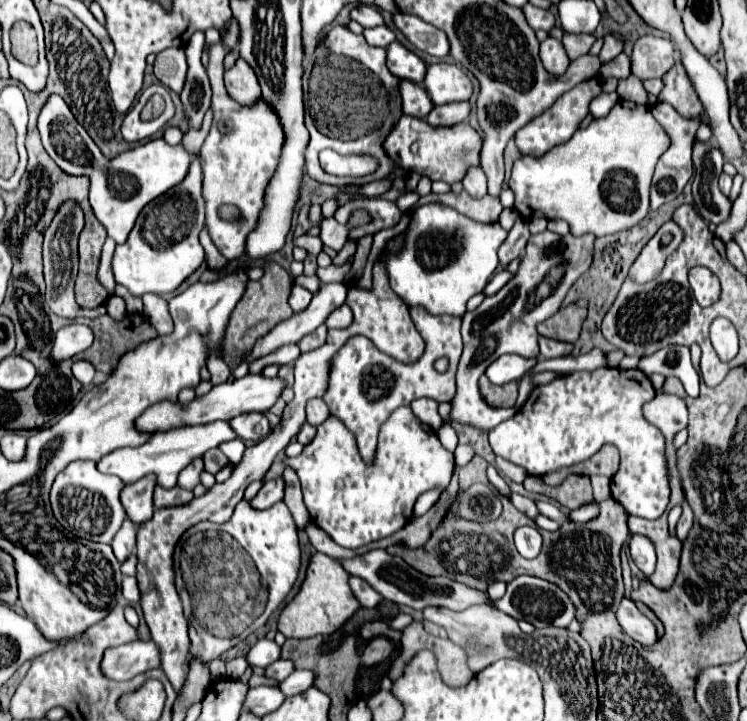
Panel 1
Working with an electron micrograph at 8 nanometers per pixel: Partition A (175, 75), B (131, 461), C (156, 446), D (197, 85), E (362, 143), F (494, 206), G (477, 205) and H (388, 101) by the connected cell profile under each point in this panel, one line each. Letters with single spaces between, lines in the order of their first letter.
A
B C
D
E H
F G

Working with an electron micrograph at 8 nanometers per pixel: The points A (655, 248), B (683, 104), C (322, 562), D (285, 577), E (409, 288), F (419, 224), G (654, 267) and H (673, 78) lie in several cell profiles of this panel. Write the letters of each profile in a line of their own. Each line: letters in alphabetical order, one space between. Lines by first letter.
A G
B H
C
D
E F

